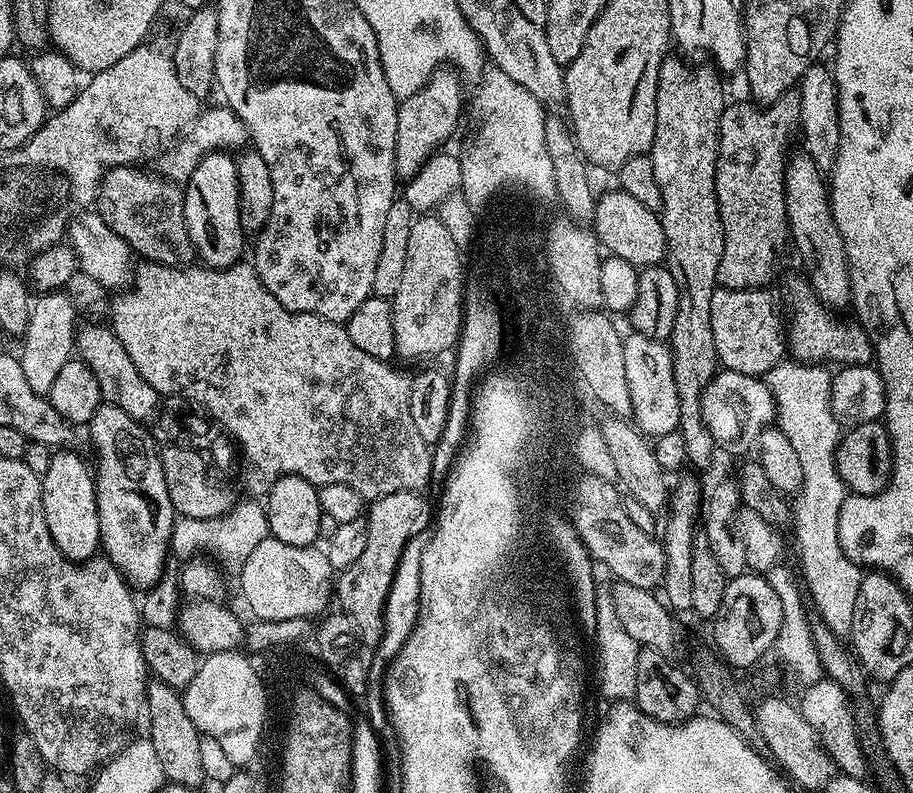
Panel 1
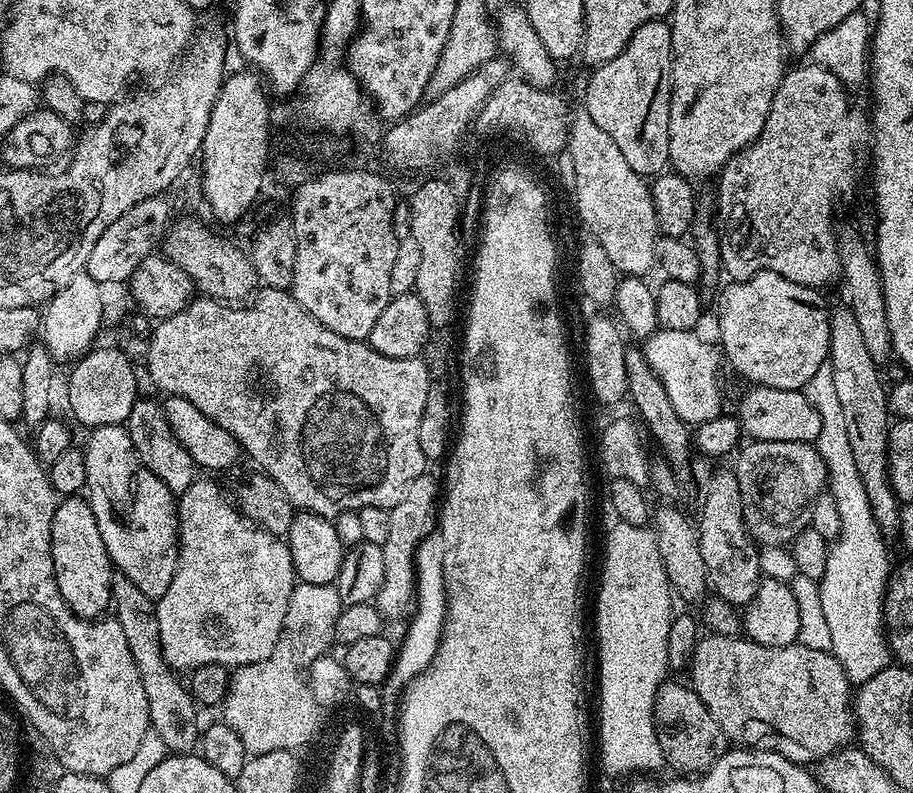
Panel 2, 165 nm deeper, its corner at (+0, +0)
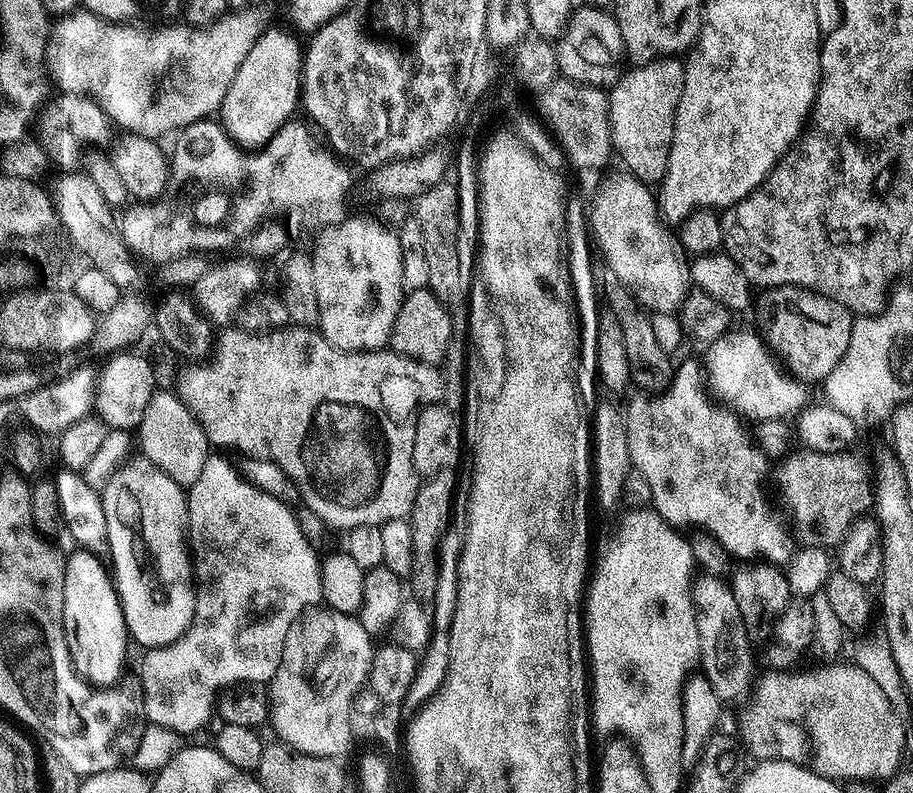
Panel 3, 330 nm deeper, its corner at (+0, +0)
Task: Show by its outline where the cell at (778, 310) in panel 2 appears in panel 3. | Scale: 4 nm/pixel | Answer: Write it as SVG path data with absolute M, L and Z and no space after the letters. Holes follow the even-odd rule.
M793 284L769 288L761 296L764 297L761 300L759 297L758 308L760 304L767 343L779 354L793 376L808 382L823 381L838 365L849 345L853 313L822 294L809 288L795 288Z

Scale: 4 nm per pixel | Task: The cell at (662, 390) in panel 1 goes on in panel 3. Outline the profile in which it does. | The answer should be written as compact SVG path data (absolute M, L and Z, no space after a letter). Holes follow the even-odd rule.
M736 326L723 332L717 340L707 345L707 383L714 392L716 390L715 395L723 403L749 421L795 417L803 412L809 403L808 392L804 389L805 381L793 376L790 371L782 367L781 361L774 355L765 337L757 332L747 332L746 329Z

